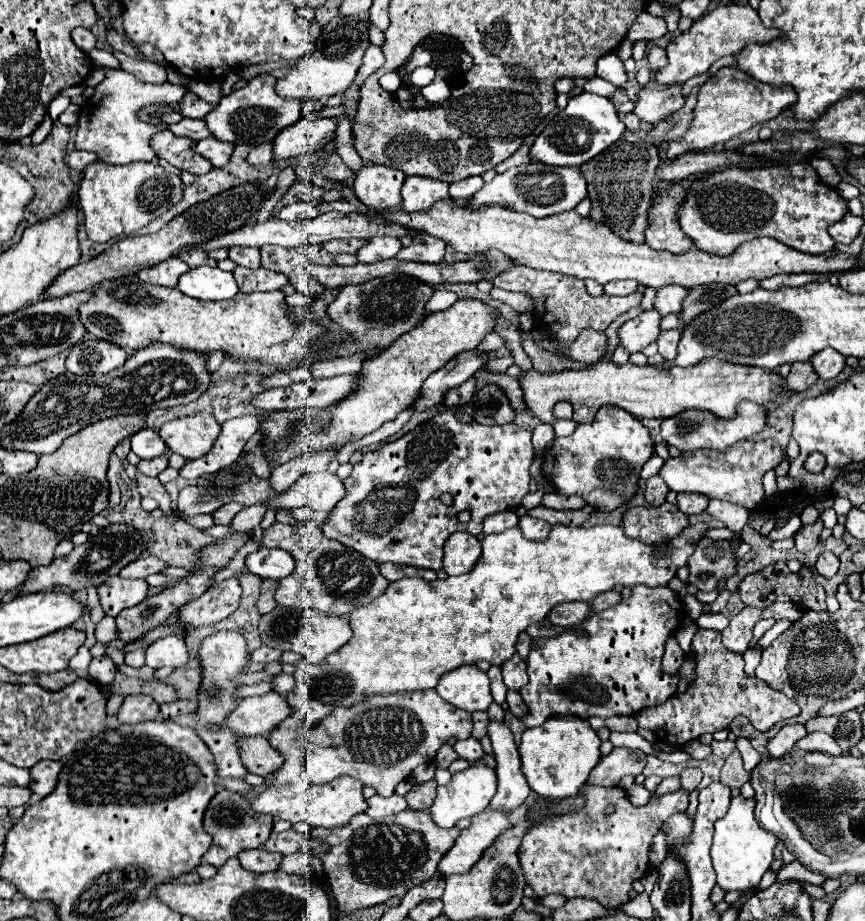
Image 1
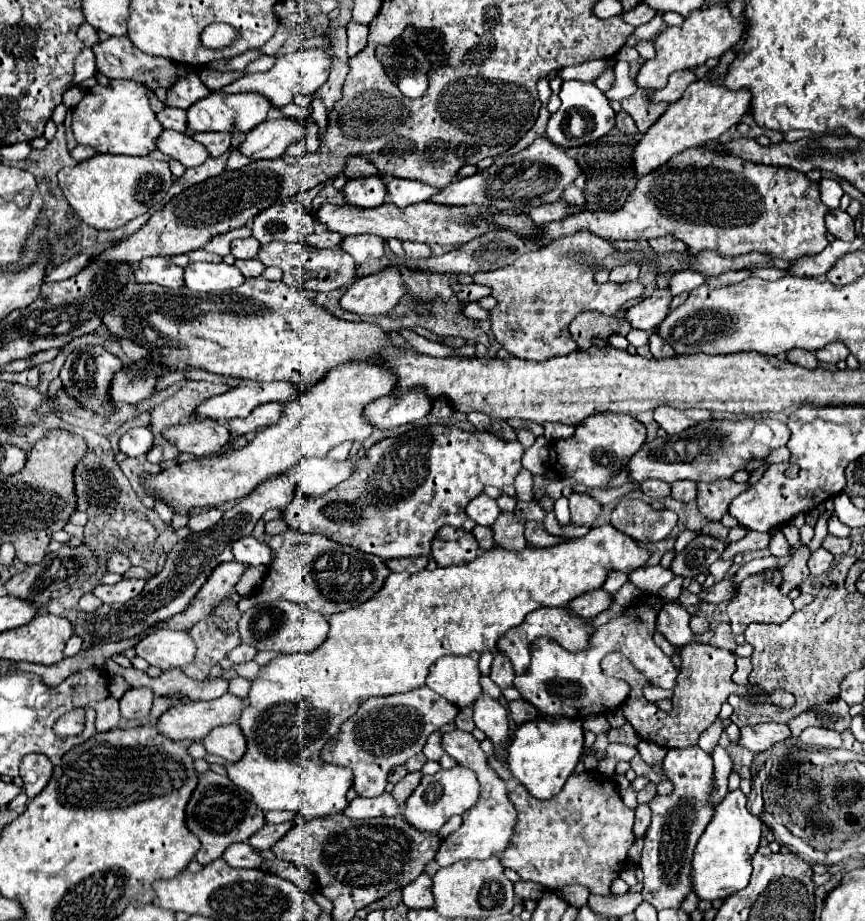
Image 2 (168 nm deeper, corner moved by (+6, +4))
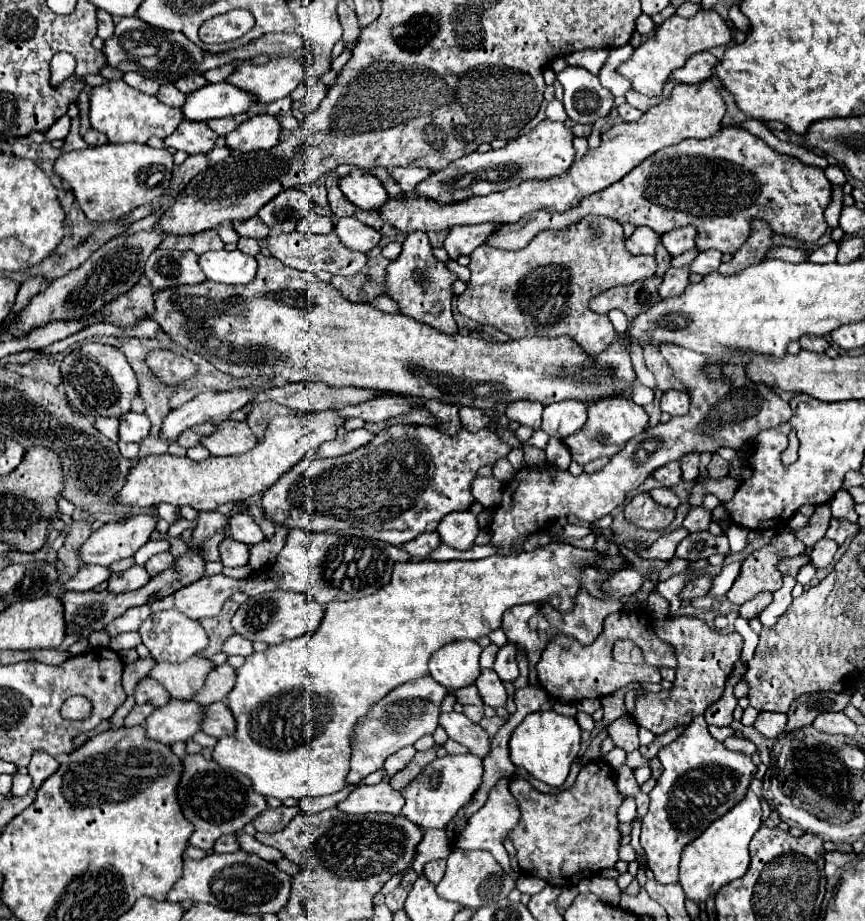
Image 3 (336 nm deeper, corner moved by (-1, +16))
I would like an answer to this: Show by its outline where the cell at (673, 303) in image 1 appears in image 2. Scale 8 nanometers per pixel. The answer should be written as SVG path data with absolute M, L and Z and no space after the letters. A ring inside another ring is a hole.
M686 268L686 270L682 270L682 272L678 272L678 274L672 276L668 288L670 288L672 296L678 296L678 294L682 294L682 292L690 292L690 290L698 288L698 286L704 284L706 280L708 280L706 274L696 272L696 270L692 270L692 268Z

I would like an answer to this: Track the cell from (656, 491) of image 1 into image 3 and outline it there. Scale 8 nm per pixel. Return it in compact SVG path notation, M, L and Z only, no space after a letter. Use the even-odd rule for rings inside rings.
M669 462L669 464L661 466L661 468L657 468L657 470L653 472L653 478L655 478L661 486L671 488L671 486L679 484L679 480L681 480L681 468L679 468L677 462Z

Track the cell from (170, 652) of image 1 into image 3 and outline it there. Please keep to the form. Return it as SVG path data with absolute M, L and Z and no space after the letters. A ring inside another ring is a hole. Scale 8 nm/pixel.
M167 610L151 614L139 628L139 634L143 638L143 644L149 648L151 656L157 662L185 662L193 654L199 654L207 646L207 632L197 620L191 620L183 616L181 612Z

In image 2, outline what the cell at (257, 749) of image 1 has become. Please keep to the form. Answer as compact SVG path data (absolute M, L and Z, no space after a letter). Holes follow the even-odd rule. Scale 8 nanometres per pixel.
M236 724L218 726L202 740L208 754L222 756L226 762L236 762L240 756L244 756L244 734L240 734L240 728Z

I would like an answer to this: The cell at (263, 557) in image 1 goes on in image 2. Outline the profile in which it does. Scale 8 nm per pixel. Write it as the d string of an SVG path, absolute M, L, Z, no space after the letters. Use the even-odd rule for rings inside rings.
M244 536L236 540L232 544L232 554L238 562L246 566L268 566L272 562L272 550L254 536Z

